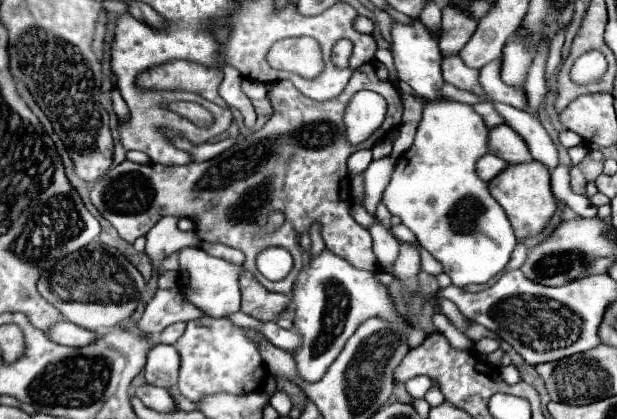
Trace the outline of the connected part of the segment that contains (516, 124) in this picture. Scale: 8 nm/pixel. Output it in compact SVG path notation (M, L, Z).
M492 102L492 104L494 104L494 108L498 108L502 118L506 120L506 124L510 128L514 128L526 140L534 160L544 164L548 170L554 170L558 166L558 152L556 152L552 138L542 128L540 120L534 114L518 110L514 106L500 104L500 102Z

